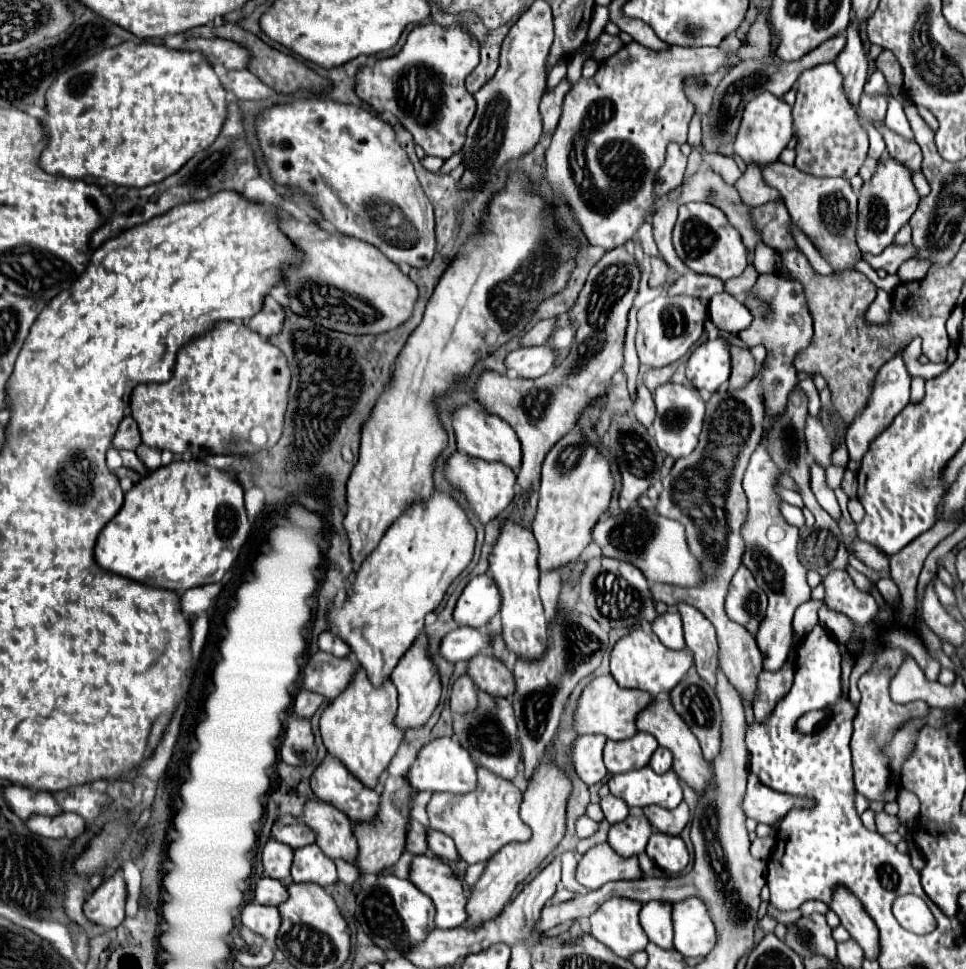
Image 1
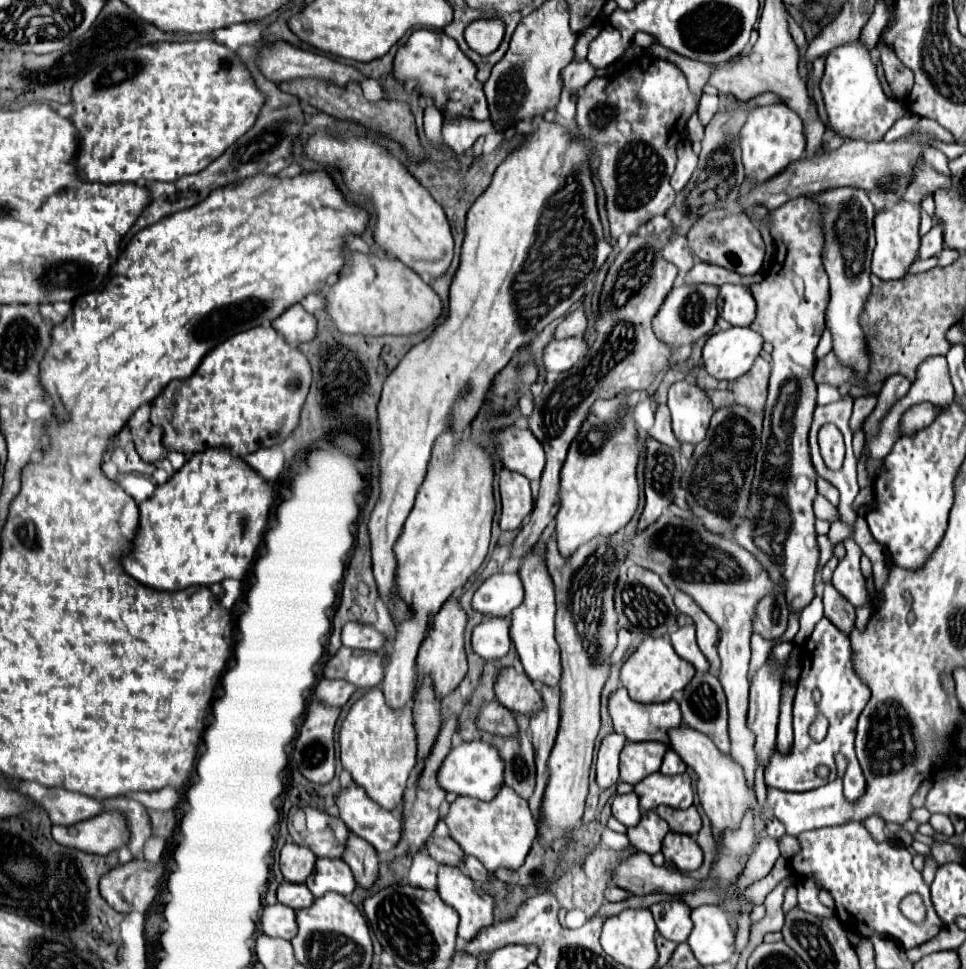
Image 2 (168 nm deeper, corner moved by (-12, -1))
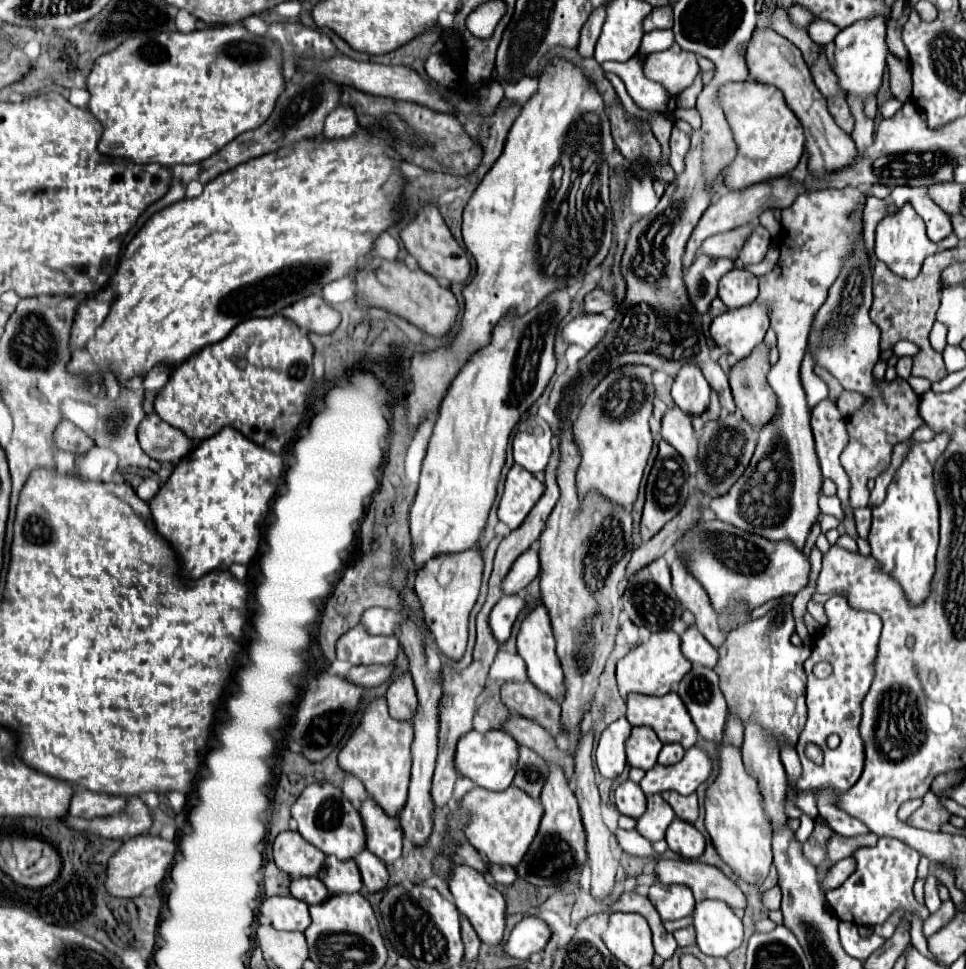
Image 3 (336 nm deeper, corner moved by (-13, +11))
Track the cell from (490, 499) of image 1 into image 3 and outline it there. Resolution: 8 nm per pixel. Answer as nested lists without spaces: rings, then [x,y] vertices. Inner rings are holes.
[[[514,464],[504,482],[504,494],[498,504],[498,518],[510,530],[516,530],[542,494],[544,494],[544,484],[538,482],[534,474]]]

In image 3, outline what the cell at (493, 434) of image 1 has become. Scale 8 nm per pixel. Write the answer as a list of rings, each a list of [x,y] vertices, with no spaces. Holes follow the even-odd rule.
[[[528,416],[514,432],[514,462],[536,474],[546,468],[552,454],[554,432],[540,416]]]

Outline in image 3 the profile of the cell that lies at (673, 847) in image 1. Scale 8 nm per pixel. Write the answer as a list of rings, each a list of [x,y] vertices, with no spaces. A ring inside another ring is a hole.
[[[674,818],[666,830],[668,848],[680,854],[686,860],[696,860],[704,852],[704,836],[690,824],[680,818]]]

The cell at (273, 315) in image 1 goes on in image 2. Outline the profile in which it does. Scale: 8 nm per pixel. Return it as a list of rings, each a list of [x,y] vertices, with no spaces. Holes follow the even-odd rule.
[[[293,304],[279,318],[271,322],[271,326],[285,338],[287,344],[309,342],[317,332],[317,322],[313,314],[305,312],[301,304]]]

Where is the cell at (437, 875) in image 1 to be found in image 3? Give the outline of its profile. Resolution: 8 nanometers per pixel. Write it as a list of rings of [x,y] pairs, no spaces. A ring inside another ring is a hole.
[[[458,864],[458,866],[452,868],[452,876],[448,880],[448,886],[450,886],[450,892],[454,896],[456,908],[470,920],[470,924],[474,926],[480,940],[484,944],[490,944],[490,946],[500,944],[504,928],[506,928],[506,920],[504,920],[506,918],[506,902],[504,902],[504,896],[494,886],[490,886],[480,872],[476,872],[470,866],[464,866],[464,864]]]

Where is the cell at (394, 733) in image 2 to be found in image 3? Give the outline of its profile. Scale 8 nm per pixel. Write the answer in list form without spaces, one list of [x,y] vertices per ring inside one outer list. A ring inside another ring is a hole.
[[[384,698],[374,700],[364,716],[360,726],[354,730],[346,746],[338,754],[338,766],[356,776],[364,786],[368,796],[384,808],[388,816],[398,816],[398,812],[404,808],[408,798],[408,782],[410,782],[410,766],[412,766],[412,754],[410,746],[414,740],[412,724],[410,722],[398,722],[388,714],[388,706]]]

